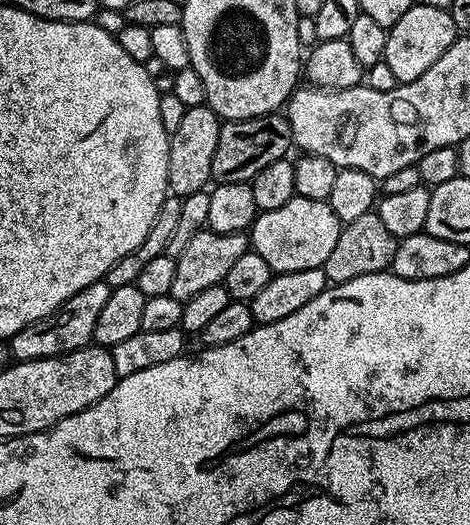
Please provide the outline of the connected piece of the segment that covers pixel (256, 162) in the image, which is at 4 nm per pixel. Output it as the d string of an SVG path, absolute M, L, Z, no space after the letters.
M272 114L246 120L226 120L219 130L210 174L217 184L250 182L271 162L286 159L290 155L289 148L293 147L291 126L284 115Z

